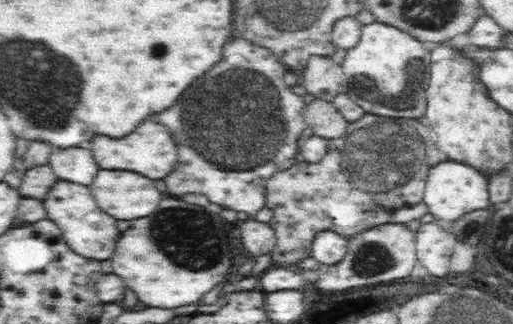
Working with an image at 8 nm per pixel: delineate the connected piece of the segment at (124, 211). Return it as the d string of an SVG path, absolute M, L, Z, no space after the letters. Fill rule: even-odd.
M100 169L90 185L96 204L115 219L136 220L150 216L157 211L165 194L155 187L152 179L140 173Z

